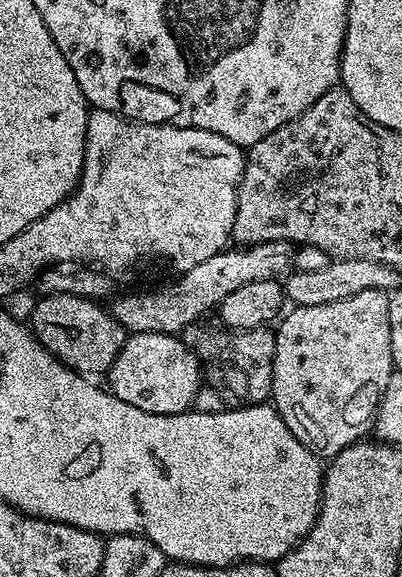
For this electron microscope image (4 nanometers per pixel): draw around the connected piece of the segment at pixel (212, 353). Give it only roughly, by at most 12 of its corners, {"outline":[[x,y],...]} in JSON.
{"outline":[[208,329],[182,340],[205,380],[243,404],[271,398],[276,336]]}

